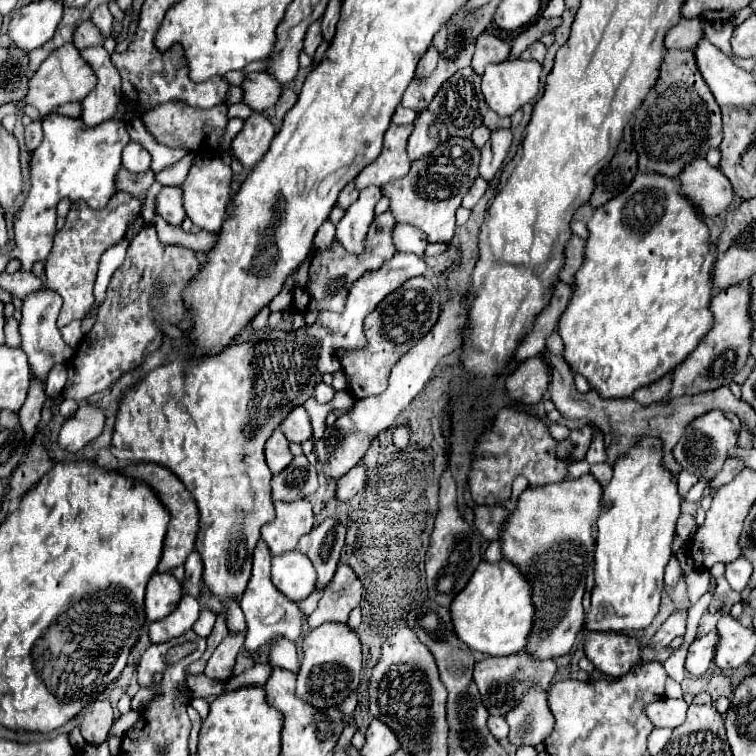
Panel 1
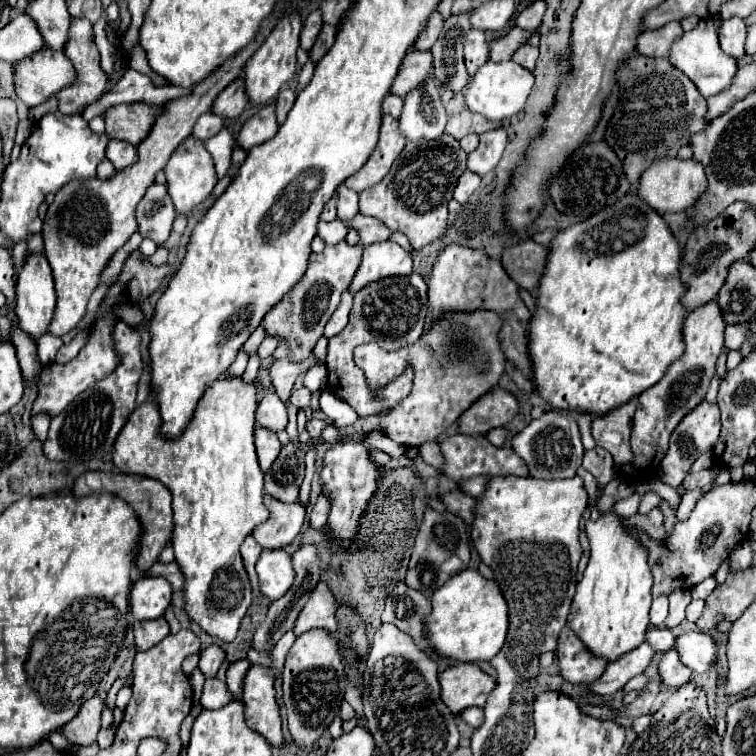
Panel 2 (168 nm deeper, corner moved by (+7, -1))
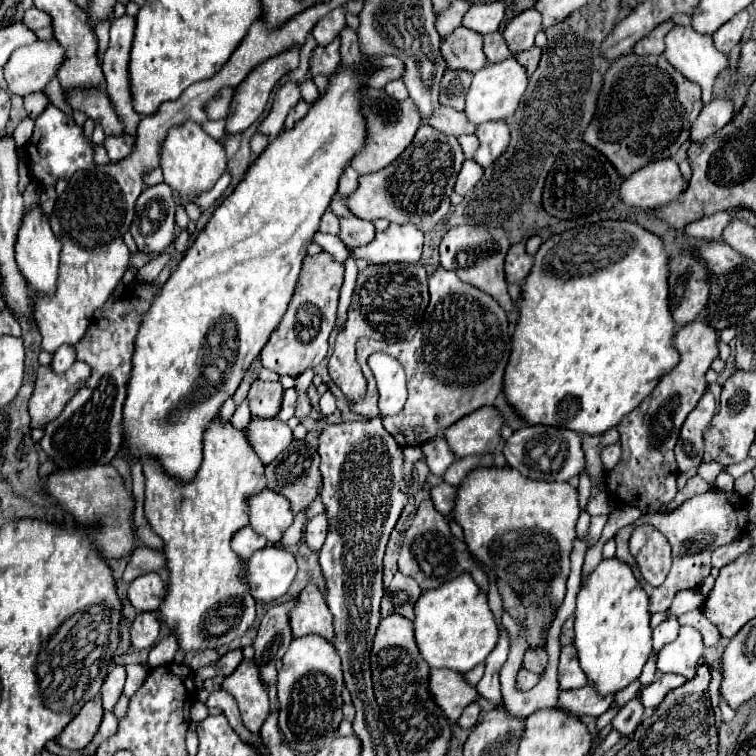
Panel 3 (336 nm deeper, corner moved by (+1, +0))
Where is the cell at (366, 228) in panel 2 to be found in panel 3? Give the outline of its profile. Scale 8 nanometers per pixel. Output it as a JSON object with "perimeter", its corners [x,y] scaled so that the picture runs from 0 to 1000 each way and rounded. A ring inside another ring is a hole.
{"perimeter":[[[447,259],[439,262],[437,267],[437,278],[447,286],[450,291],[450,307],[447,315],[460,325],[460,328],[471,328],[471,325],[484,325],[495,317],[495,296],[492,294],[481,294],[471,286],[466,286],[466,280],[455,272],[455,267],[450,267]]]}

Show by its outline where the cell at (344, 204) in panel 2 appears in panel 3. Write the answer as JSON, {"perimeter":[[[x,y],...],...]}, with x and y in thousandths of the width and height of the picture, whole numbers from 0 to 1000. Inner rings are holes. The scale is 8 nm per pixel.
{"perimeter":[[[458,220],[452,233],[450,233],[450,243],[447,243],[447,257],[452,262],[458,262],[458,257],[466,257],[466,251],[471,251],[471,238],[474,238],[474,230],[466,220]]]}

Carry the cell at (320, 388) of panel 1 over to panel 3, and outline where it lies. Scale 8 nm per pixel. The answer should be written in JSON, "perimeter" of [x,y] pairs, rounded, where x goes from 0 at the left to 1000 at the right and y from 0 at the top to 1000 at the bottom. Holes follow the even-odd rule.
{"perimeter":[[[384,513],[384,516],[378,516],[376,524],[373,524],[373,537],[370,537],[368,553],[370,553],[373,558],[378,558],[381,553],[389,550],[389,540],[392,540],[392,516]]]}

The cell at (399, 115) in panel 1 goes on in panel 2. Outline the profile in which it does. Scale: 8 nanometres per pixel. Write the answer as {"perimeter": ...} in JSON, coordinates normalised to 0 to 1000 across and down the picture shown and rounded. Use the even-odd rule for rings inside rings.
{"perimeter":[[[511,126],[511,131],[508,131],[508,149],[511,152],[519,152],[521,157],[526,157],[529,155],[529,147],[532,147],[532,131],[526,131],[524,126]]]}

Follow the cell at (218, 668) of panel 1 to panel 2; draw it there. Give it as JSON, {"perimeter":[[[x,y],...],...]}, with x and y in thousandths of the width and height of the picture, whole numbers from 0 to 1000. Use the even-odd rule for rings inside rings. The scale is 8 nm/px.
{"perimeter":[[[272,896],[270,901],[270,911],[267,911],[267,922],[265,930],[270,938],[288,938],[296,935],[299,930],[304,930],[310,922],[304,919],[299,903],[288,901],[286,896]]]}

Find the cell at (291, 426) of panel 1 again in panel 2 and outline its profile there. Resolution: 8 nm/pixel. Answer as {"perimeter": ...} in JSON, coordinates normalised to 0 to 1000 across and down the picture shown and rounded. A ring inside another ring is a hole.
{"perimeter":[[[344,488],[341,501],[347,504],[349,517],[347,517],[341,544],[339,544],[339,557],[341,557],[341,562],[347,562],[347,565],[352,565],[352,567],[357,567],[362,573],[376,570],[378,562],[381,562],[381,541],[370,530],[370,525],[365,522],[365,517],[354,515],[354,509],[357,509],[354,488]]]}

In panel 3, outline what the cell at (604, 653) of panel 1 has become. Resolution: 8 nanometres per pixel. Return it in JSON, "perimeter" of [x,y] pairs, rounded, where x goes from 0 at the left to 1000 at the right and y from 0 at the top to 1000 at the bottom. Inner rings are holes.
{"perimeter":[[[757,852],[743,854],[741,878],[738,878],[738,905],[741,905],[741,913],[759,913],[778,905],[778,899],[772,897],[772,889],[767,886],[762,857]]]}

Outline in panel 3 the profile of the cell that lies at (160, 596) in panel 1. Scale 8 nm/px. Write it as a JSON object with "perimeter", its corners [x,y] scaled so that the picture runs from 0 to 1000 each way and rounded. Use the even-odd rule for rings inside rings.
{"perimeter":[[[206,757],[188,759],[169,778],[169,794],[183,810],[209,807],[212,796],[217,794],[217,786],[220,786],[220,775]]]}

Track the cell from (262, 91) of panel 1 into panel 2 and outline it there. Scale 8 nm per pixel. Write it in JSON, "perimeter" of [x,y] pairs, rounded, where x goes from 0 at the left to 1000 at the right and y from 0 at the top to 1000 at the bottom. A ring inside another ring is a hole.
{"perimeter":[[[310,104],[304,112],[299,112],[288,131],[283,134],[283,149],[302,155],[302,157],[312,157],[315,152],[320,152],[320,147],[331,139],[328,126],[325,126],[325,110],[323,104]]]}

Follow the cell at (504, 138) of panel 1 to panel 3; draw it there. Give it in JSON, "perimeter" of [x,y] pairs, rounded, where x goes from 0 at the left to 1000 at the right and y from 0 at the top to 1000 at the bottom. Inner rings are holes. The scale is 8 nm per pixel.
{"perimeter":[[[656,159],[656,161],[640,161],[630,169],[630,180],[635,185],[635,196],[627,204],[627,212],[643,222],[648,220],[672,193],[675,188],[675,172],[669,161]]]}

